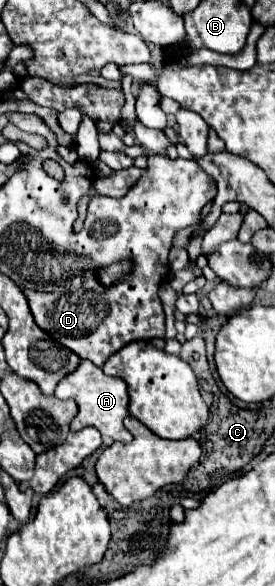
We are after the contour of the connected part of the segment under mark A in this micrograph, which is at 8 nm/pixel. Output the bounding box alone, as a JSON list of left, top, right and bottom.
[55,360,131,442]

